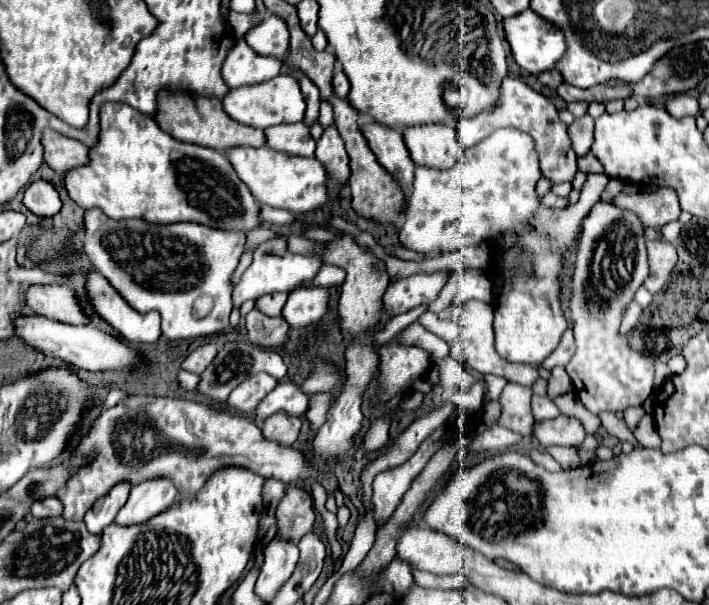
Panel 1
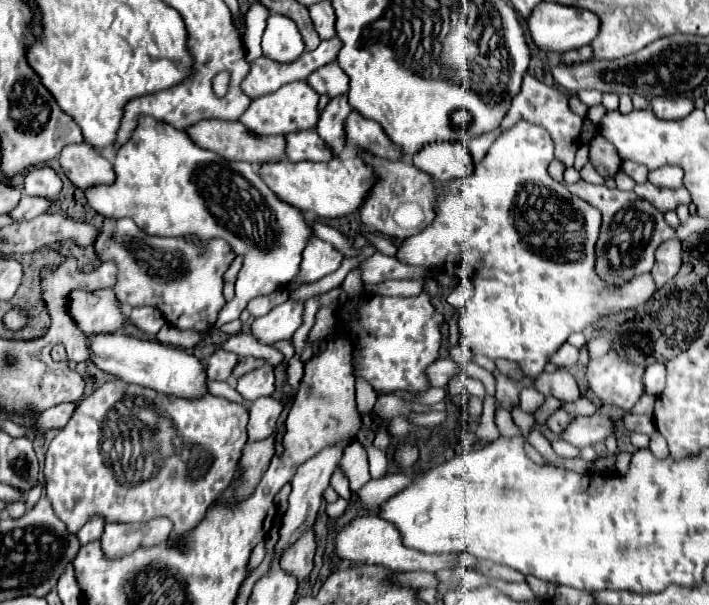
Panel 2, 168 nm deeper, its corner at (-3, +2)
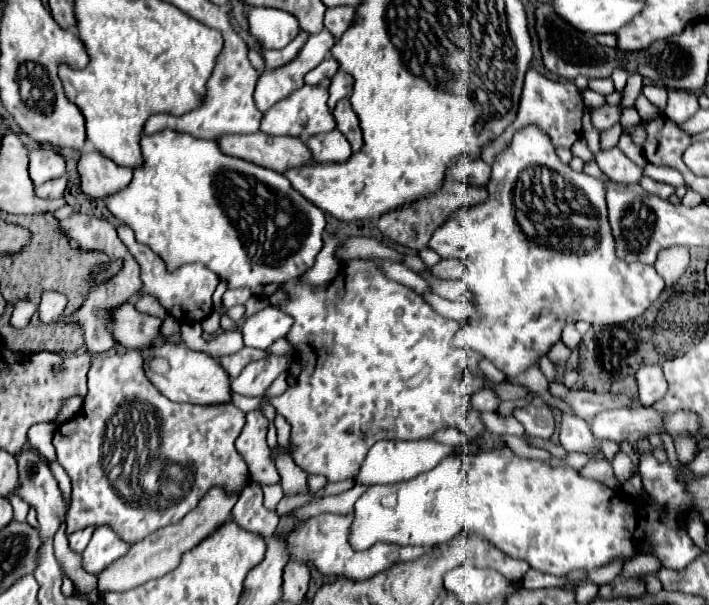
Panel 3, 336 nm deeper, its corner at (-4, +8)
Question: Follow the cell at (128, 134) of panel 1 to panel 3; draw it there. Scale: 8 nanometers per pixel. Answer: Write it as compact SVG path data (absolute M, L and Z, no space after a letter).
M170 128L160 130L152 136L142 136L140 150L142 150L142 166L134 168L134 178L124 190L120 190L120 192L106 198L106 206L120 222L128 224L134 230L138 242L150 246L156 254L160 254L166 260L168 268L178 268L184 262L200 262L200 264L208 266L210 270L214 270L218 276L226 278L230 288L248 286L256 296L270 296L278 288L282 288L288 280L298 278L300 274L304 274L314 264L314 258L320 252L322 244L324 244L324 238L322 238L324 236L324 226L326 226L324 212L320 208L316 208L312 202L308 202L300 192L292 190L292 184L280 172L274 172L274 170L262 168L262 166L254 166L254 164L250 164L246 160L240 160L240 158L226 156L218 150L218 144L214 140L194 138L190 134L176 132L176 130L170 130Z

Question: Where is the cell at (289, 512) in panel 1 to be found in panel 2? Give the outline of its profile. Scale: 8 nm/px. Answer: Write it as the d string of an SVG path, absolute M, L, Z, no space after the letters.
M309 528L283 556L281 556L281 568L297 578L297 582L305 580L309 572L313 570L313 556L315 556L315 534Z

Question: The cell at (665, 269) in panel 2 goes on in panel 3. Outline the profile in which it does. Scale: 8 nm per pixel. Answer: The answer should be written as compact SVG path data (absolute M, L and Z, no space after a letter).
M672 246L660 252L654 268L656 272L664 278L666 286L672 286L686 270L690 258L688 258L688 248L684 246Z

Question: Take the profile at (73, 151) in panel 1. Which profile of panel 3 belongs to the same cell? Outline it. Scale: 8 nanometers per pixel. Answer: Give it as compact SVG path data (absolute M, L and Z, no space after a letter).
M96 150L82 152L78 160L78 174L82 192L94 198L106 198L126 188L132 180L132 168L120 166Z

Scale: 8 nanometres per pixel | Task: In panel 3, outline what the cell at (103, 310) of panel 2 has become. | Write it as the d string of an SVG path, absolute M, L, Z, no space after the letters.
M124 302L108 312L108 330L116 344L124 348L138 348L146 350L158 340L164 340L160 336L160 324L162 320L156 316L142 314L134 308L132 302Z

